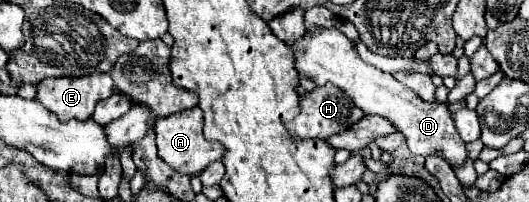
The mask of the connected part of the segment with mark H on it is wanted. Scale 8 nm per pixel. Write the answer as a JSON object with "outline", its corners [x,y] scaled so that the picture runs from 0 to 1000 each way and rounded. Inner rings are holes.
{"outline":[[[616,411],[609,431],[597,431],[586,460],[575,460],[567,480],[567,559],[560,589],[537,609],[541,639],[560,678],[560,688],[616,688],[616,668],[631,668],[639,649],[650,649],[654,629],[677,609],[677,589],[684,589],[684,550],[677,550],[677,530],[669,520],[669,500],[643,450],[635,421]]]}

